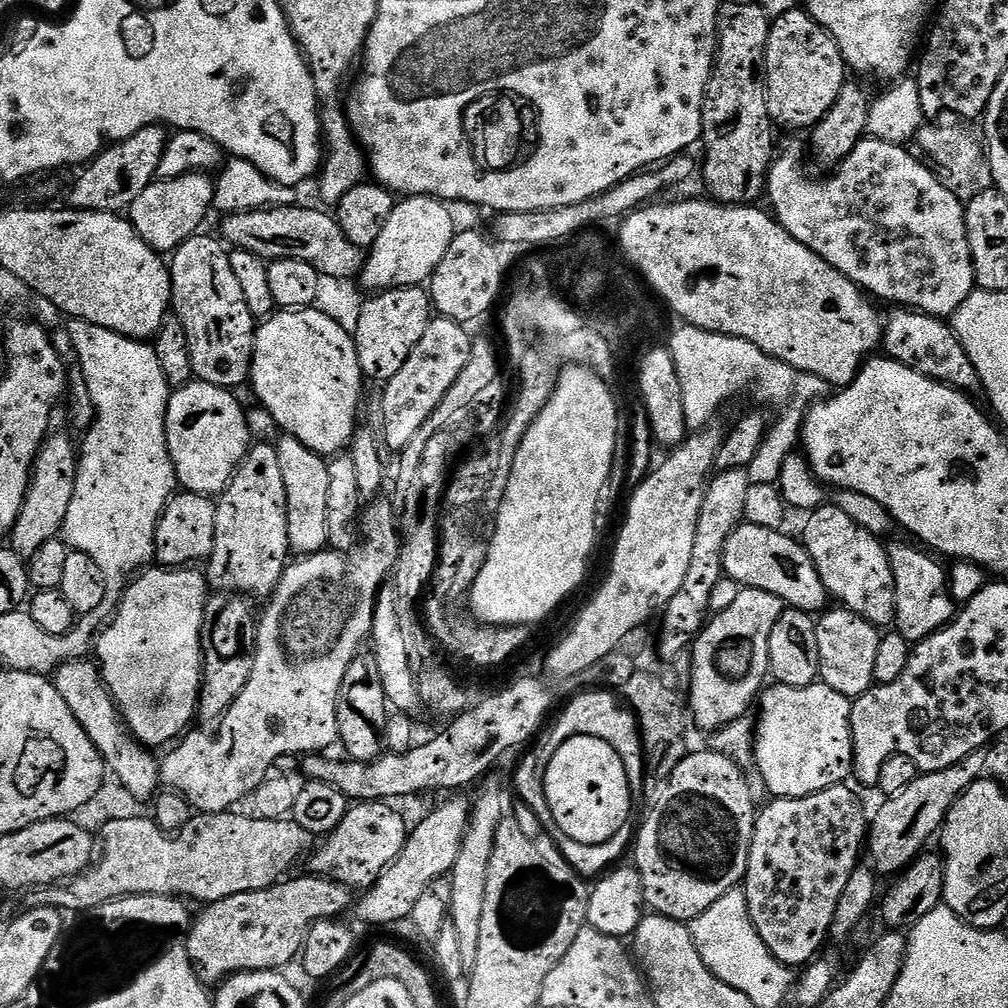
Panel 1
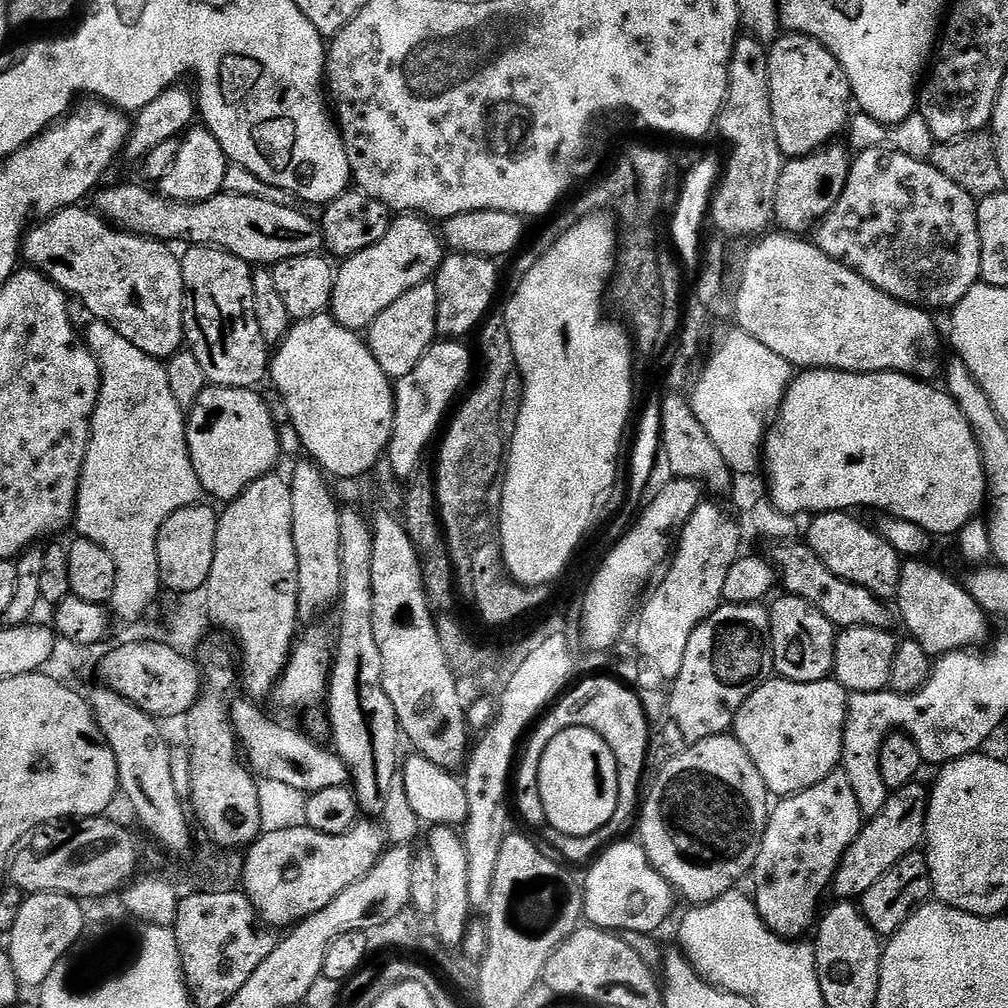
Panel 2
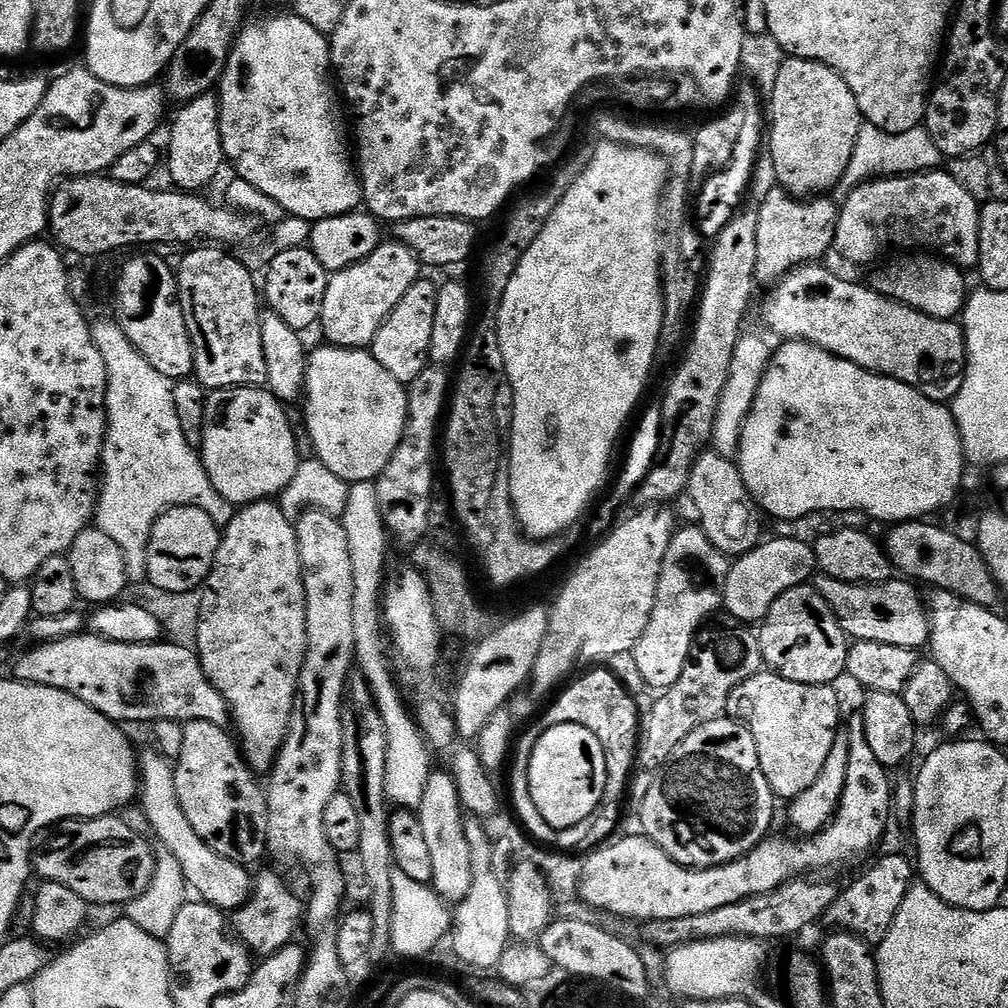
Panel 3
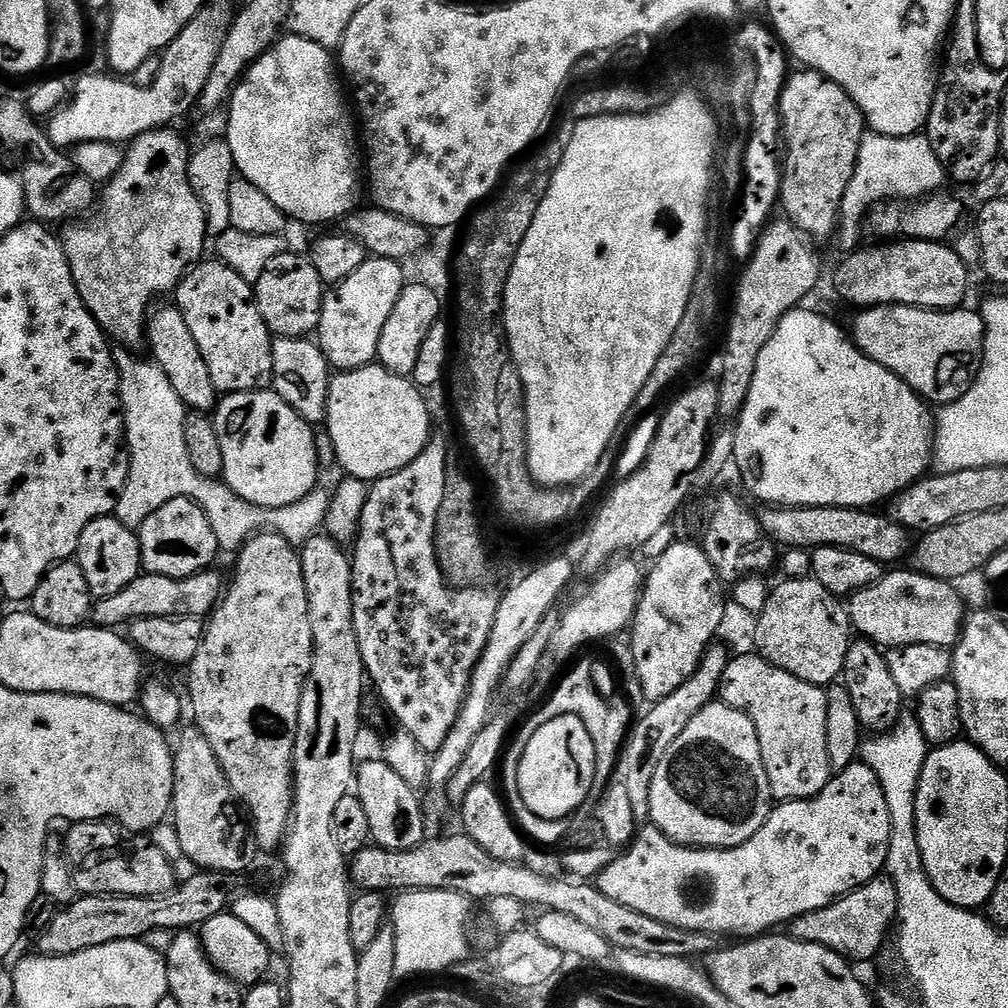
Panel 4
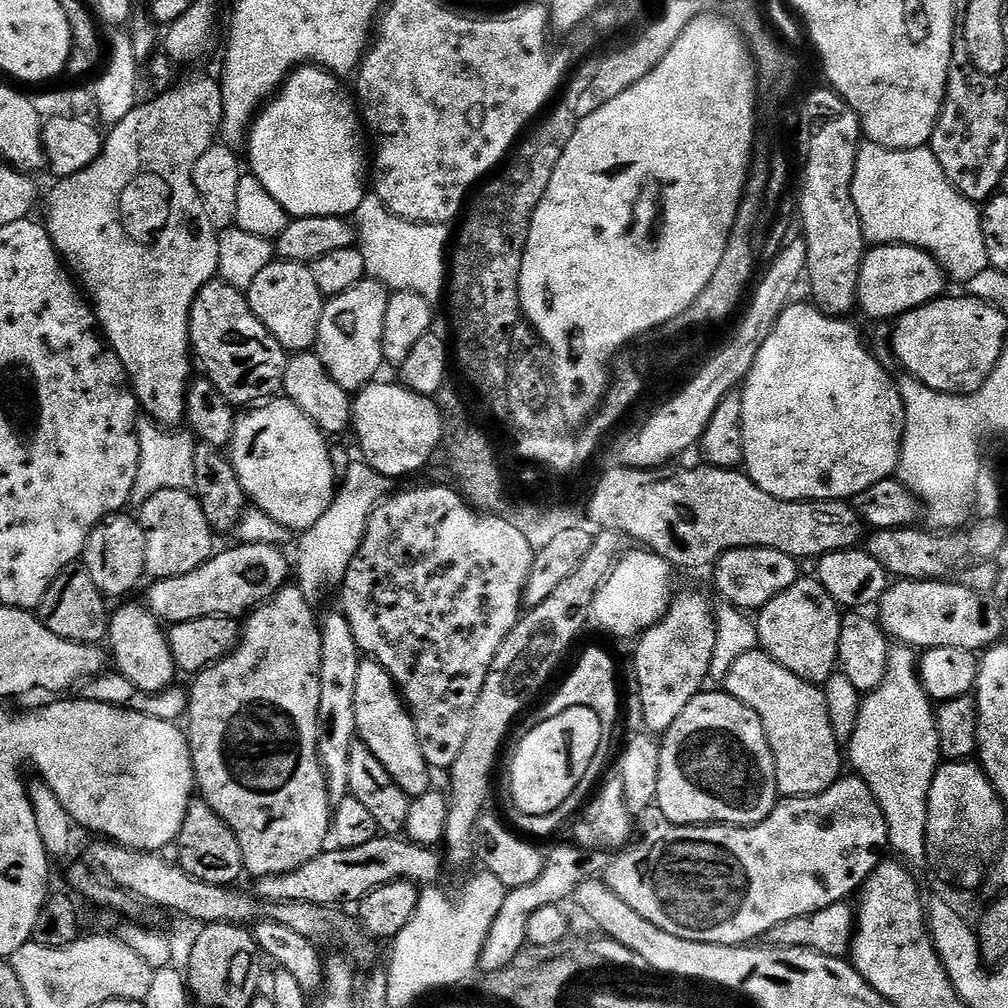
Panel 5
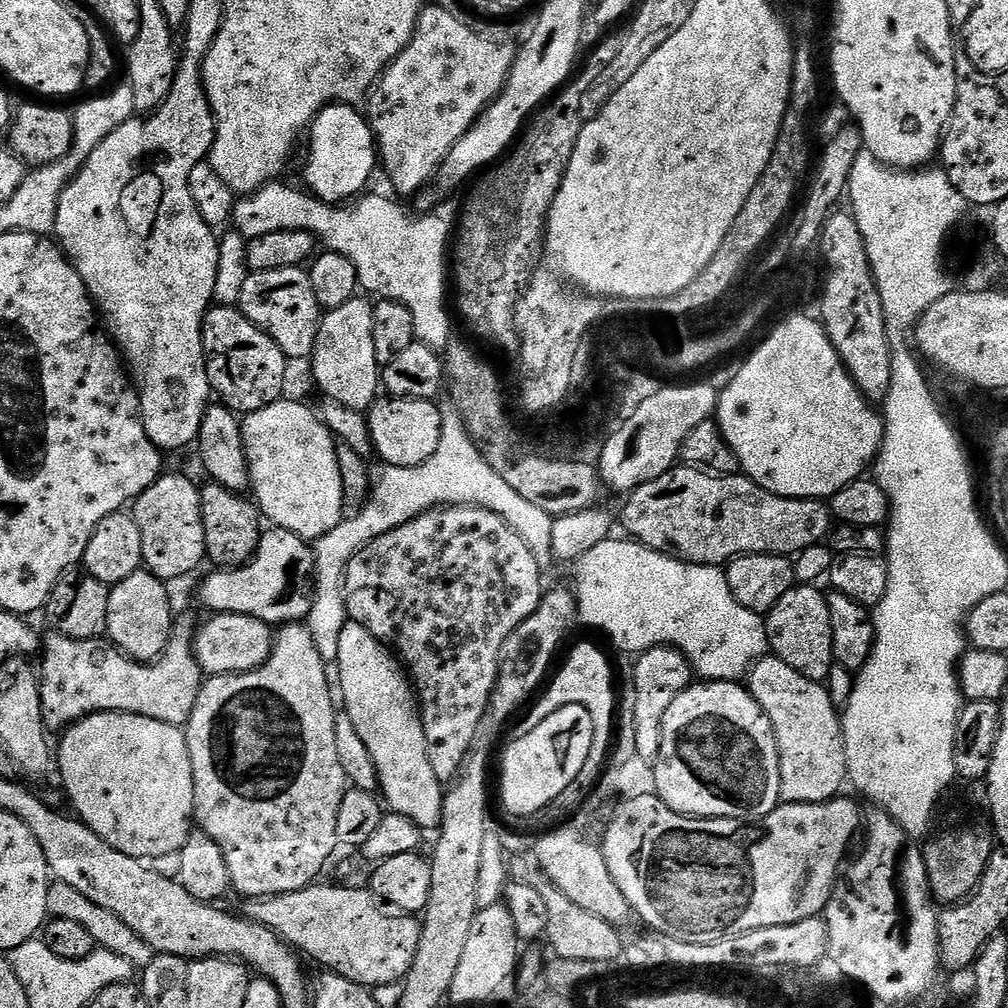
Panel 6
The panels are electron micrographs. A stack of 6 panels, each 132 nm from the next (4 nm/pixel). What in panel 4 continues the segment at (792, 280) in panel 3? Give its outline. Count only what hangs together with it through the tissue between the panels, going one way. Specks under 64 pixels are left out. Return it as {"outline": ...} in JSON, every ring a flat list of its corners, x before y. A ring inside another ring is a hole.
{"outline":[[894,304,891,307,863,309,858,316,856,325,850,328,850,336,861,354,893,372,899,380,905,380,929,405,947,406,954,403,966,394,975,380,984,354,984,317,979,311,971,312,968,306,951,311,932,311]]}

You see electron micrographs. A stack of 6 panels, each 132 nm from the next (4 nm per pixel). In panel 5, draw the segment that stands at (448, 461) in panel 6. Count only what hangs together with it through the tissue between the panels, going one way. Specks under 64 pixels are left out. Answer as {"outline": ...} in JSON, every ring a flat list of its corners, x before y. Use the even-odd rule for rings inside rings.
{"outline":[[357,462,348,469,343,469,342,479,339,481,336,497,330,502,326,514,314,522,306,531,299,533,300,557,294,560,300,569,295,569,294,576,298,579,298,586,302,594,310,602,317,602,324,596,324,584,343,585,344,572,348,563,355,558,364,540,364,532,368,529,368,519,372,511,381,500,389,495,389,477,378,474,368,464]]}

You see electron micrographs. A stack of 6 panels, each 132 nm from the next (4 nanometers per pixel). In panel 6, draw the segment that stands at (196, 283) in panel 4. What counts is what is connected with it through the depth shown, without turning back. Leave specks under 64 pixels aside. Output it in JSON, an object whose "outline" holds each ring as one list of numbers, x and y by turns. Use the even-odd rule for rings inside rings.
{"outline":[[213,306,208,309,208,313,204,316,204,357,208,363,208,380,212,383,212,391,217,397,225,404,227,408,232,409,237,414,247,414,250,412,257,412,262,410,266,406,270,406,275,400,281,399,285,395,284,392,284,379,288,376,288,367,290,367,290,361,287,356,284,355,279,346,272,341,267,334,265,334,261,328,254,326,254,322,250,322,250,318,246,318,240,313,239,307,236,306]]}

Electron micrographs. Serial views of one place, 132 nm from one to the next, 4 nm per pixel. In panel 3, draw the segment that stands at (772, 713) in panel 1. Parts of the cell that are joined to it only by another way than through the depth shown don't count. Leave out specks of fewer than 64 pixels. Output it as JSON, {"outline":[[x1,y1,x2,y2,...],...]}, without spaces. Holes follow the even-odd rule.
{"outline":[[762,670,730,694,727,715,754,734,762,774,766,774,773,796,781,801,791,802,802,790,810,790,826,766,826,757,842,728,836,690,826,684,790,682,776,672]]}

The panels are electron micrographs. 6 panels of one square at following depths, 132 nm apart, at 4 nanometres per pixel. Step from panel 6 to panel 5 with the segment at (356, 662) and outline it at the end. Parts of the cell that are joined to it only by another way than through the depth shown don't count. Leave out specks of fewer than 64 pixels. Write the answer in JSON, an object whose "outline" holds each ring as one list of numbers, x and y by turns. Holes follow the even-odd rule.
{"outline":[[361,659,358,680,354,686,354,714,359,739,386,766,390,778,410,798,415,798,433,787,433,773,422,754,412,715,401,697,392,676,377,660]]}

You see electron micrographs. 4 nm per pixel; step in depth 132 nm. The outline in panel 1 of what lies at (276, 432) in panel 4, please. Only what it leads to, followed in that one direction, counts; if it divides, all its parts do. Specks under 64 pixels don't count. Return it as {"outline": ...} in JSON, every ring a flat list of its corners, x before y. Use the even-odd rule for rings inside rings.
{"outline":[[193,382,169,395,166,410,166,442,174,462,179,487,209,498,219,497,232,481,240,463,248,454,248,420,244,408,227,388]]}

